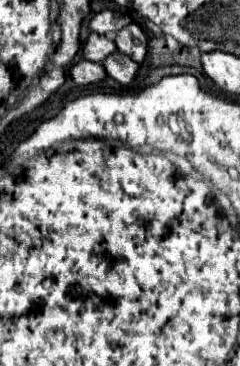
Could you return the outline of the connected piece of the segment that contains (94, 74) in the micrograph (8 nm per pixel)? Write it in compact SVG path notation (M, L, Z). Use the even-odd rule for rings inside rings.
M82 60L78 64L74 64L70 68L70 76L74 78L76 84L96 84L96 82L102 82L106 80L106 70L102 64L96 64L96 62L88 62L88 60Z

